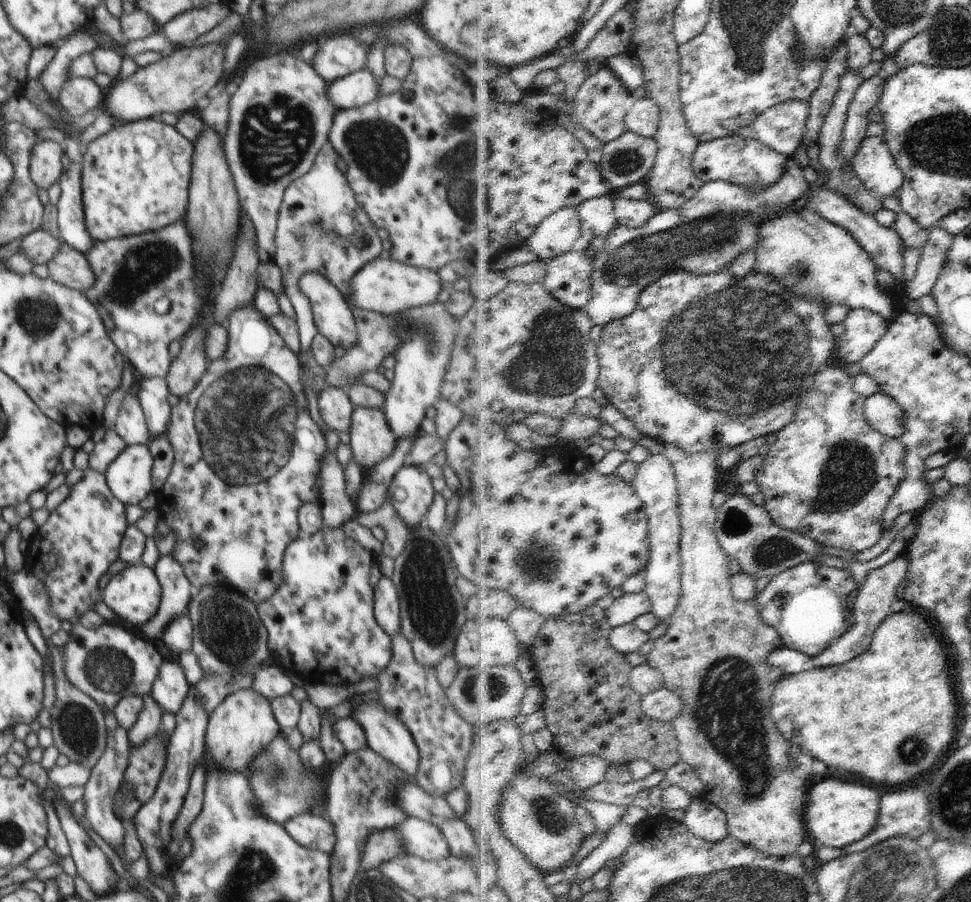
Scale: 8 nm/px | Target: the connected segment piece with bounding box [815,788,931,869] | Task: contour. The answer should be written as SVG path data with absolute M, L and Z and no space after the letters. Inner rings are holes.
M905 788L902 792L888 792L886 796L883 796L883 812L880 814L880 824L878 824L878 828L876 828L868 838L864 838L864 840L856 842L846 848L824 847L822 850L815 852L818 869L825 864L830 864L830 862L838 860L838 858L842 858L842 856L848 856L856 852L864 852L891 838L908 837L917 841L920 836L930 829L930 824L930 805L928 804L926 791Z

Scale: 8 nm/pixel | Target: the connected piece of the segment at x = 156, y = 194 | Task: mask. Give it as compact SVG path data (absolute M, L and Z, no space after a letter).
M158 119L118 122L107 133L92 140L83 153L81 188L88 234L94 241L154 232L178 222L186 214L194 145L173 126Z

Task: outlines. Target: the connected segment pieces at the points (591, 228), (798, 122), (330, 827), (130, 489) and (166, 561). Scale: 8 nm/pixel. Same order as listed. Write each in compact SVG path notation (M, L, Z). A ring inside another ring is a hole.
M617 194L596 197L579 206L582 217L583 235L586 244L590 246L600 236L606 236L614 232L616 226L620 226L616 212Z
M794 99L776 105L764 112L760 120L753 124L754 130L758 132L759 139L764 144L778 150L786 156L793 157L800 143L805 142L806 132L808 132L808 121L811 113L811 102L809 100Z
M304 812L290 818L283 827L298 844L306 848L321 850L329 855L334 850L335 828L333 822L326 820L323 814Z
M148 444L127 445L127 447L114 459L105 472L108 488L112 494L126 507L128 505L138 505L153 491L152 486L152 464L154 458L150 454Z
M162 556L154 568L161 586L161 600L156 614L148 622L138 626L148 638L162 638L166 626L178 616L187 616L188 604L192 600L194 588L186 578L184 569L173 556Z

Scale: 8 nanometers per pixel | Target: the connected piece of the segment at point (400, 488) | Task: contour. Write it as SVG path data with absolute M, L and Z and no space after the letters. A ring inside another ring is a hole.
M407 463L389 484L388 500L409 529L418 528L426 520L428 508L436 495L431 479L423 468Z

